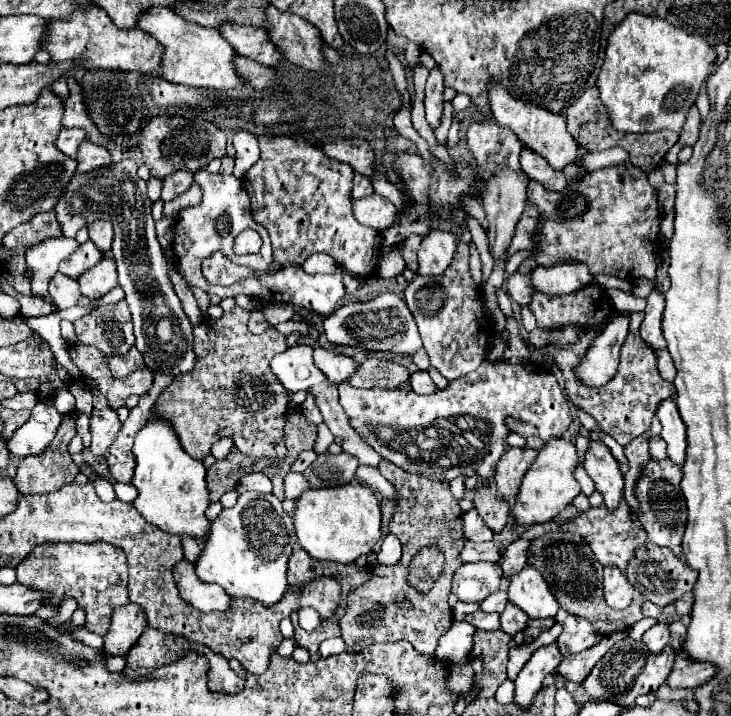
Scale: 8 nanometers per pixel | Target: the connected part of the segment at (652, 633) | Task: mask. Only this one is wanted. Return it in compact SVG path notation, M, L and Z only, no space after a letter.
M659 620L653 628L649 628L643 634L643 644L649 648L649 652L657 654L661 652L667 644L669 644L669 630L667 630L667 622Z

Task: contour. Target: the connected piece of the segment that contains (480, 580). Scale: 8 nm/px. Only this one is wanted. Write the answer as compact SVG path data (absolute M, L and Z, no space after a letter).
M475 562L463 564L453 574L453 594L463 602L481 602L501 586L499 564Z

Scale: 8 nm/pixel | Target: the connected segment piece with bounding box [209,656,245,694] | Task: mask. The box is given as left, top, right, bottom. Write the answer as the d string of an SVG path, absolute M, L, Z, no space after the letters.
M217 656L217 668L221 668L225 680L211 680L211 678L209 678L209 690L211 690L211 692L235 694L235 692L241 692L241 690L243 690L245 680L243 680L235 670L231 670L231 666L229 666L221 656Z

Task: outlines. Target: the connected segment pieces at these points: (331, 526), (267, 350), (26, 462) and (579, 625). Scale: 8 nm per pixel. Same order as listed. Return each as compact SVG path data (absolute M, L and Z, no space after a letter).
M359 482L303 492L297 500L293 522L301 548L317 560L351 564L357 556L369 554L381 542L379 500L369 486Z
M235 306L231 312L225 312L219 320L205 318L201 324L197 324L193 328L195 354L197 354L195 368L191 372L175 376L173 384L163 390L163 394L159 396L157 404L151 410L149 420L157 420L157 418L169 420L183 450L197 460L203 460L209 454L211 446L223 436L231 436L235 446L243 454L253 458L281 460L287 456L283 426L285 426L285 414L291 412L291 394L279 384L277 376L269 368L271 358L287 348L285 336L275 328L255 336L247 328L247 318L249 318L247 310Z
M63 416L63 422L61 426L57 428L55 432L55 438L53 442L47 446L45 452L37 454L37 456L25 456L21 462L19 462L19 468L17 468L17 476L15 476L15 484L19 488L21 494L47 494L47 492L55 492L59 490L63 484L69 484L73 482L73 478L79 474L79 468L75 466L75 462L71 460L69 452L67 452L67 444L71 442L71 438L75 436L75 416Z
M559 610L555 620L563 626L563 632L557 640L557 646L559 646L563 656L585 652L585 650L593 648L595 644L599 644L603 638L599 634L599 630L593 628L593 624L589 624L585 618L571 616L565 610Z

